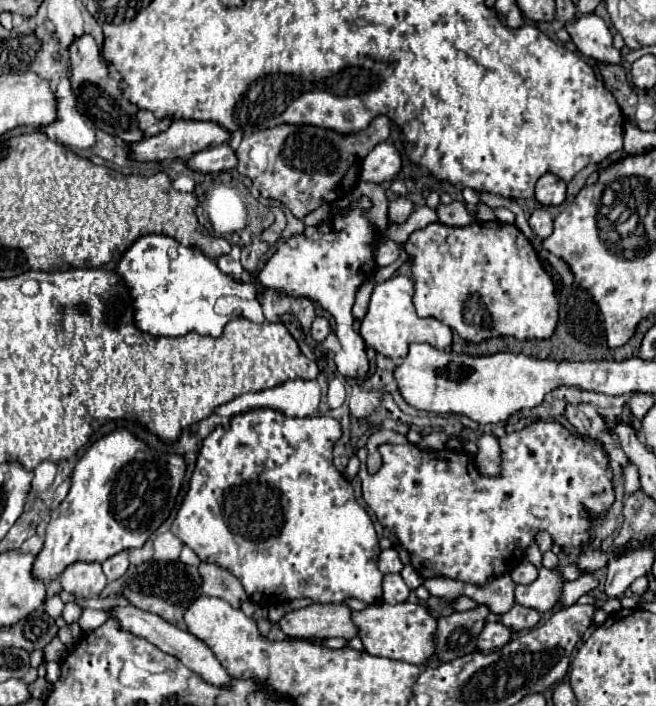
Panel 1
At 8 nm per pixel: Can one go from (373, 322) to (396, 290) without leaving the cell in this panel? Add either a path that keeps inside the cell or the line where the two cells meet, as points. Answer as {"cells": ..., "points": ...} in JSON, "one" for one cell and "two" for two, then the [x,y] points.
{"cells":"one","points":[[388,310]]}

